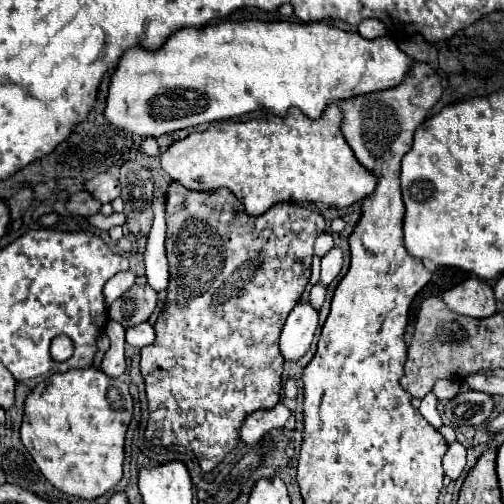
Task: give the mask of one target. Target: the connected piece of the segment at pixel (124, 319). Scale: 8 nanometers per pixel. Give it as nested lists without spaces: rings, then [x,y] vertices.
[[[134,285],[110,307],[110,319],[118,321],[124,329],[148,321],[158,301],[158,293],[150,285]]]

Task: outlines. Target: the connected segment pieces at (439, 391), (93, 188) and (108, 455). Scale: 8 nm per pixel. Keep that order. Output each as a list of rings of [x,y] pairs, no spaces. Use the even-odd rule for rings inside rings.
[[[442,379],[432,389],[432,393],[438,397],[438,401],[448,401],[448,399],[456,397],[458,391],[460,391],[460,381],[452,381],[452,379]]]
[[[96,175],[94,179],[86,181],[86,189],[100,201],[100,203],[112,203],[120,195],[120,181],[112,175]]]
[[[88,367],[54,373],[28,393],[20,437],[42,475],[56,489],[94,499],[122,479],[124,437],[132,421],[132,411],[128,385],[104,375],[100,369]],[[92,417],[96,417],[96,429]]]

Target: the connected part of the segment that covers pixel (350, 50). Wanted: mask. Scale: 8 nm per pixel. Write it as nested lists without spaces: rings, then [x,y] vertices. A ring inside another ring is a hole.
[[[223,20],[198,29],[184,27],[172,33],[166,43],[154,51],[140,45],[130,47],[110,75],[104,119],[112,127],[142,137],[160,137],[164,133],[238,117],[258,109],[282,117],[290,107],[298,107],[306,117],[318,119],[328,103],[400,85],[410,67],[412,59],[390,37],[366,39],[360,33],[348,33],[324,23],[302,25],[287,20],[278,23]]]

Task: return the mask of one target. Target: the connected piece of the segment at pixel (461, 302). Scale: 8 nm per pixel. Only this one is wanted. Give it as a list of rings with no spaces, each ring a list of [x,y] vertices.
[[[470,277],[460,285],[448,289],[444,293],[444,303],[454,313],[476,319],[484,319],[496,313],[494,289],[478,277]]]

